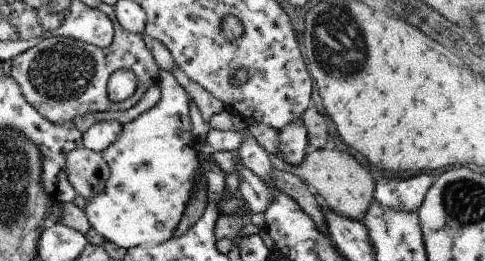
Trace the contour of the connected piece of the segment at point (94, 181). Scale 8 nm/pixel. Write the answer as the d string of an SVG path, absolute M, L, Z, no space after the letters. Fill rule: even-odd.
M83 146L67 153L65 168L69 184L87 201L101 194L110 175L104 158Z

